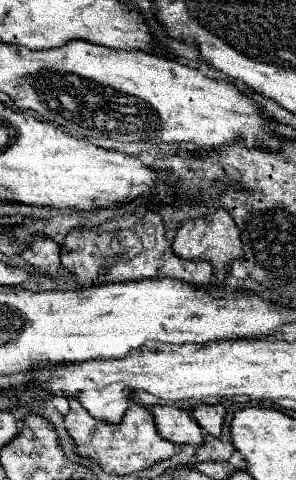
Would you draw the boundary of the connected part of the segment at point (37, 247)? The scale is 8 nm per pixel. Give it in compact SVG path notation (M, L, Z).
M39 236L35 238L33 246L25 250L21 256L25 262L29 262L37 272L47 274L47 276L57 276L61 272L61 262L59 262L59 244L53 242L51 238Z

